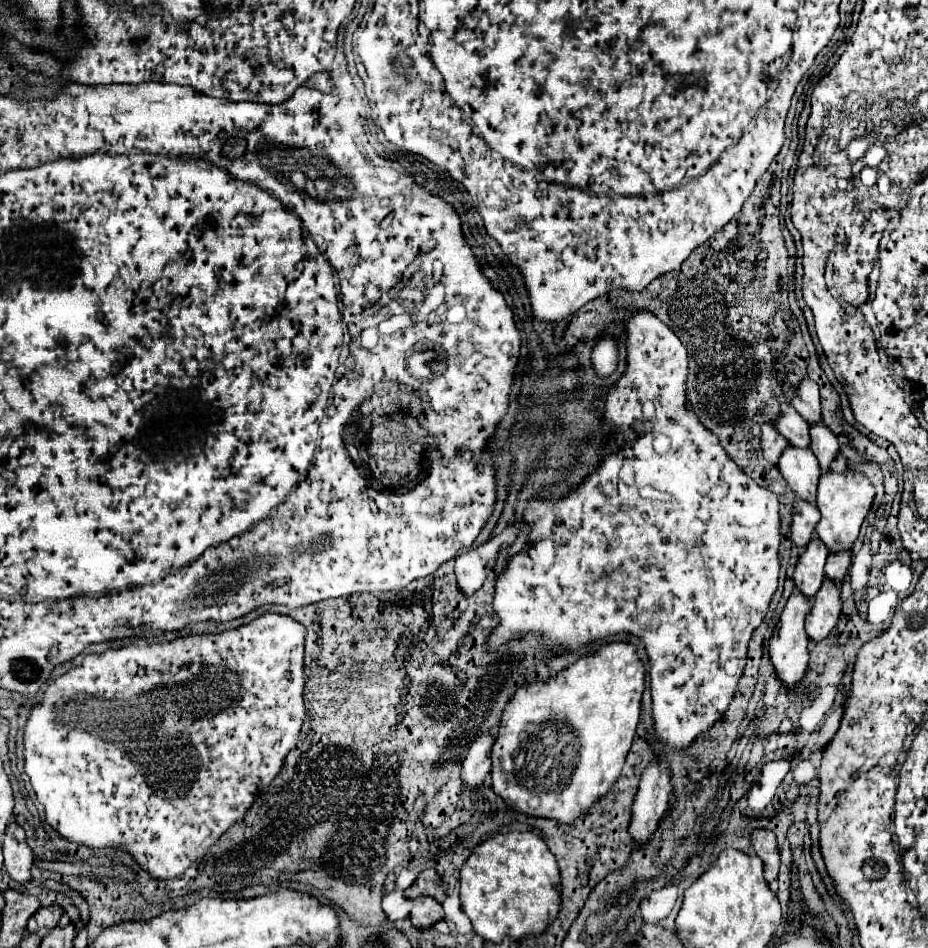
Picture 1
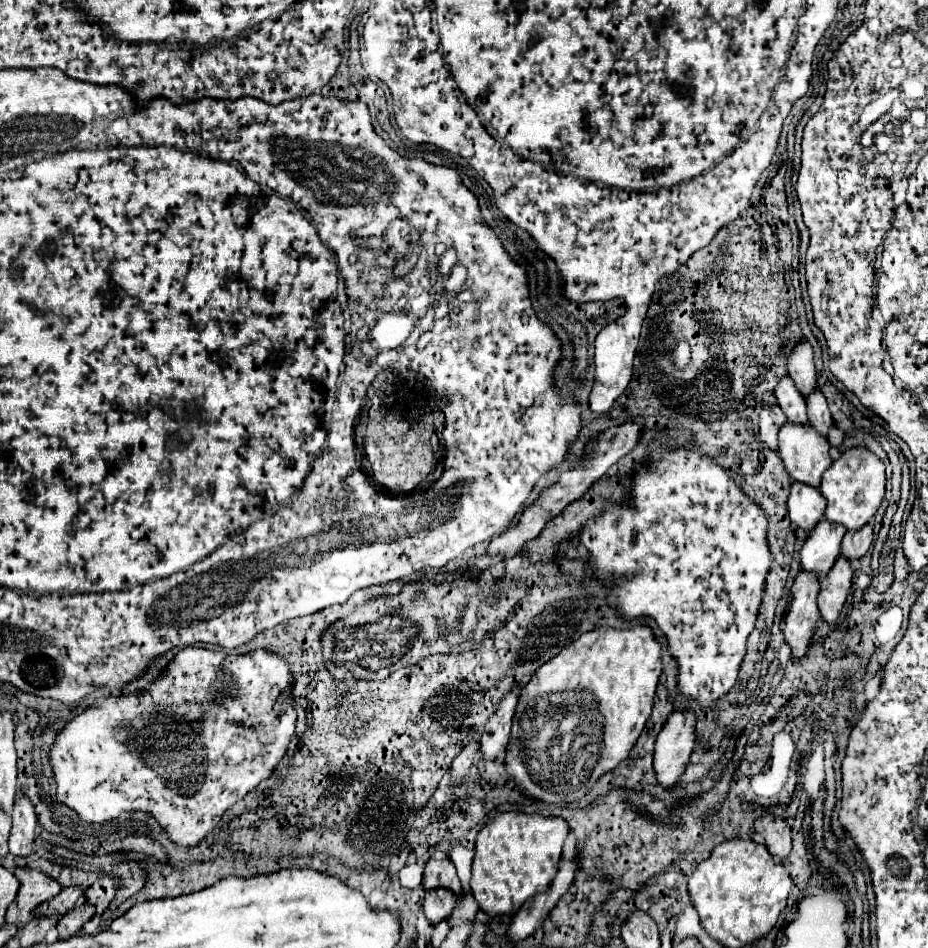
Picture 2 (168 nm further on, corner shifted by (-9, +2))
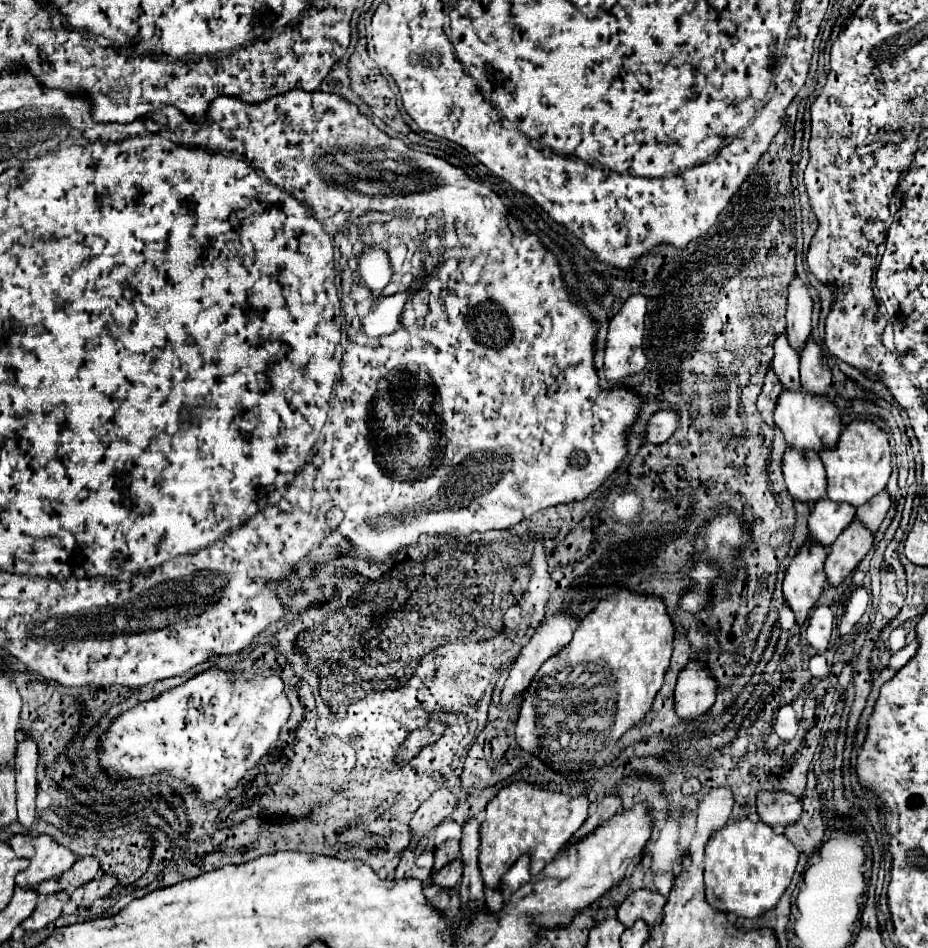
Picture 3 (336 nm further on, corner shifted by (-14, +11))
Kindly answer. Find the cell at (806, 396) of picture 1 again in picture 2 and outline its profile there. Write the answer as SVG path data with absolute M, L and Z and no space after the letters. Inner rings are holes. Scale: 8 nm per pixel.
M805 338L789 356L787 370L789 370L789 376L793 378L793 382L801 394L807 396L817 390L817 370L813 364L813 350Z

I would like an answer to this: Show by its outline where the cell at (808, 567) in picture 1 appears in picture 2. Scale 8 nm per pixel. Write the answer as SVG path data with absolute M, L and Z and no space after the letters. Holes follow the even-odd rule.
M823 518L801 548L801 566L805 570L815 570L817 576L825 576L839 556L841 538L845 532L847 530L843 526L831 524Z

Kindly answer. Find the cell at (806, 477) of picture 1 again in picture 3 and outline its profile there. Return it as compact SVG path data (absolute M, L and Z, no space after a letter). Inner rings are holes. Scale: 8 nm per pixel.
M784 389L780 393L776 401L776 409L774 409L774 423L782 429L790 447L814 449L814 451L820 451L822 447L834 447L842 431L842 419L840 419L838 405L830 401L828 397L808 393L802 389L796 389L796 391Z

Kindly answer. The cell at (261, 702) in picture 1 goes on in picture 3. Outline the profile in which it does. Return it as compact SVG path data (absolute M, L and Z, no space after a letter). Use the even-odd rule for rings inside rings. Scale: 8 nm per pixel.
M214 667L214 669L210 669L210 671L202 673L202 675L196 675L196 677L188 679L184 685L166 691L166 693L160 695L158 699L146 701L146 703L142 703L142 705L138 705L138 707L126 711L126 713L122 713L120 717L116 717L114 723L110 725L110 729L108 729L108 731L102 735L102 739L100 739L100 743L102 743L100 765L106 767L106 771L108 771L108 775L110 775L112 779L150 777L150 775L156 775L156 773L166 773L166 775L170 775L170 777L178 777L178 779L182 779L182 781L190 781L190 785L194 785L194 787L198 789L198 799L204 801L204 803L210 803L210 801L218 799L216 793L228 793L228 791L244 777L244 773L246 773L248 769L252 769L252 767L260 761L260 757L262 757L268 749L272 749L272 747L278 743L280 729L284 727L284 723L288 721L288 717L290 717L290 703L288 703L286 693L284 693L284 683L282 683L282 679L280 679L278 675L272 675L272 677L256 677L256 679L252 679L252 681L232 681L232 679L228 677L228 673L224 673L224 671L220 671L220 669Z

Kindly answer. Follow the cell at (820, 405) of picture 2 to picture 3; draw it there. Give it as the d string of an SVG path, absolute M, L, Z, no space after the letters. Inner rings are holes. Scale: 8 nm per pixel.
M808 337L804 343L804 349L800 351L800 377L802 377L802 389L810 393L826 395L826 389L830 387L830 367L822 359L820 345Z

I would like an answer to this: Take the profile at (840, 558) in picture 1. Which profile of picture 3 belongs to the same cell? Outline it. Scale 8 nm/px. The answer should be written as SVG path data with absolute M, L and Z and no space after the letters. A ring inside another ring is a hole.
M878 493L876 497L872 497L872 501L868 501L868 505L862 505L860 509L856 509L856 517L872 531L876 531L882 523L882 519L886 517L888 509L890 509L890 493Z

